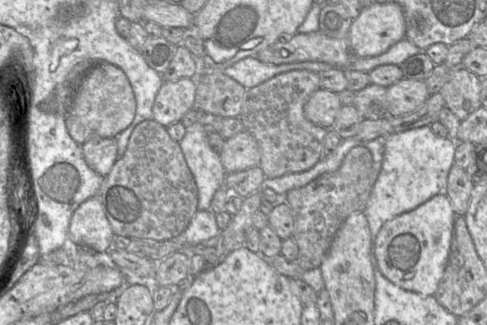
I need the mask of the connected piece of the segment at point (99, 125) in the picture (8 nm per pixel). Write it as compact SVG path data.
M106 61L95 62L77 86L66 114L66 127L79 145L92 136L116 138L133 122L136 107L133 89L124 71Z

